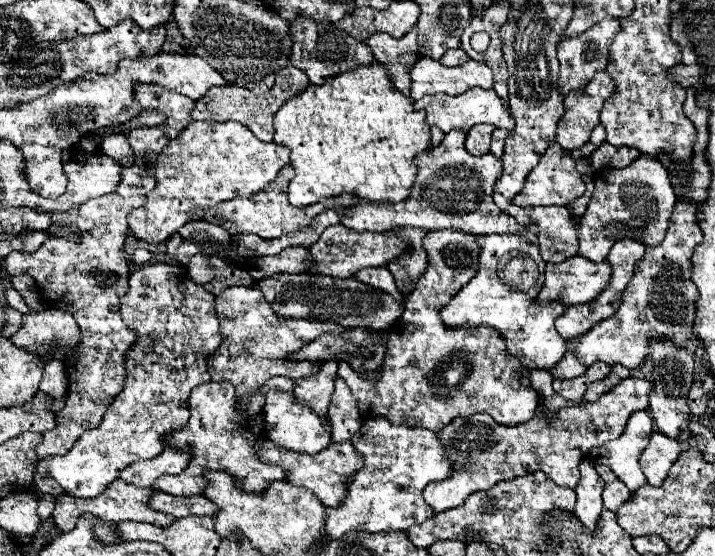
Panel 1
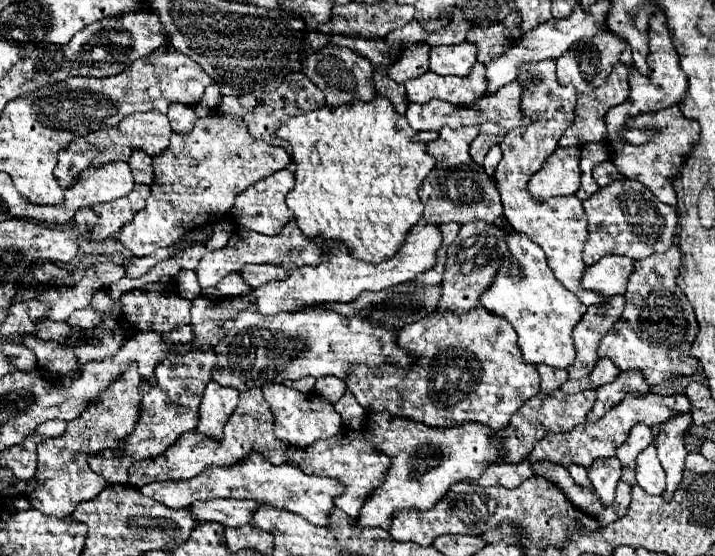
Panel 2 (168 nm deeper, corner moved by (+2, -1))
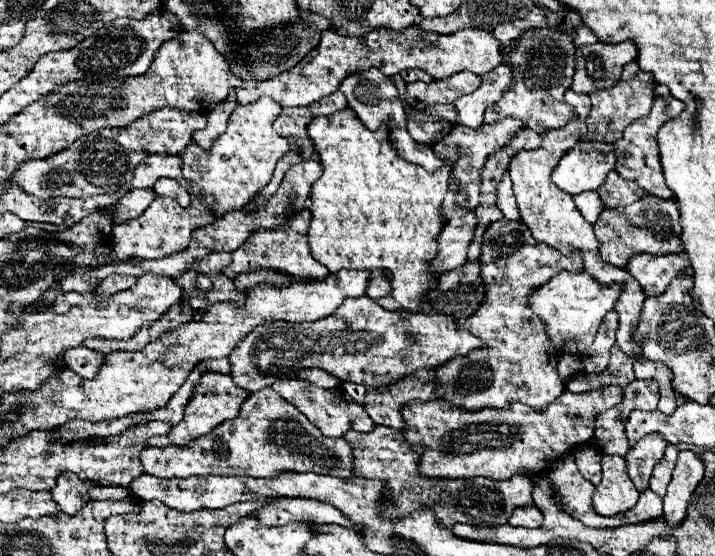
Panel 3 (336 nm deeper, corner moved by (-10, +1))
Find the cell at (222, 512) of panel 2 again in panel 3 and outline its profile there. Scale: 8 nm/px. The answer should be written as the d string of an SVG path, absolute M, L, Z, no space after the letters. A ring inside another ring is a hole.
M280 497L268 503L268 507L262 507L256 511L256 519L264 525L286 525L290 521L302 521L302 523L336 523L342 527L352 527L356 531L362 531L360 525L354 525L348 517L340 513L340 509L314 501L314 499L290 499L290 497Z

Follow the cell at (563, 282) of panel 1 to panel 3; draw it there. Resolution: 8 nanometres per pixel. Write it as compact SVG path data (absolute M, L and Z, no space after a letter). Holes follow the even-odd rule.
M636 255L626 269L648 297L664 293L674 277L690 273L688 263L680 255Z

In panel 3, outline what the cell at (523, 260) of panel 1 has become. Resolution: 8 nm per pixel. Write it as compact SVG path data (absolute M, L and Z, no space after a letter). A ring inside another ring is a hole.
M564 271L564 275L556 275L556 279L550 279L546 287L534 291L530 303L532 311L536 311L544 319L548 327L548 337L552 339L552 343L556 343L556 349L568 355L582 355L592 345L592 339L604 315L614 309L614 303L618 301L622 289L622 283L604 285L588 273L572 275L570 271Z

